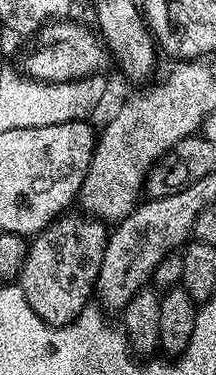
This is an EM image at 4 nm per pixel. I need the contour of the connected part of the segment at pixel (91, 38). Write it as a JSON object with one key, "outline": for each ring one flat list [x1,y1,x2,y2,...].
{"outline":[[75,19,53,20,35,33,32,49,24,56,23,71,33,80,46,80,49,84,61,84,67,80,80,80,84,76,94,76,101,71,104,63,109,63,108,49,103,40,91,27,83,28]]}

